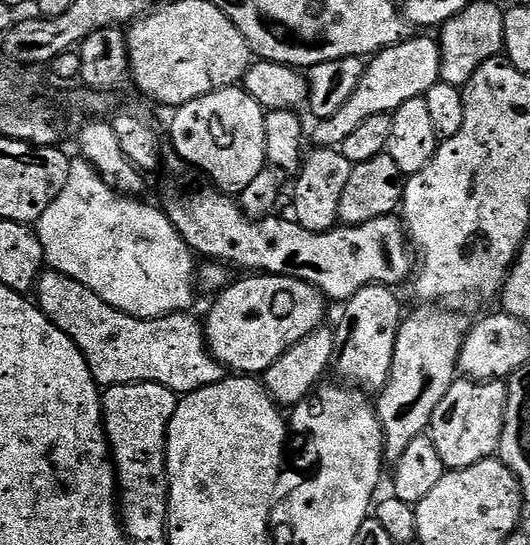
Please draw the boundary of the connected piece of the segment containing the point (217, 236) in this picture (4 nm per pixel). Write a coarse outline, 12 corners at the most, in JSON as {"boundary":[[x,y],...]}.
{"boundary":[[222,191],[163,214],[191,252],[297,279],[331,303],[399,287],[413,253],[398,216],[314,233],[252,221]]}

